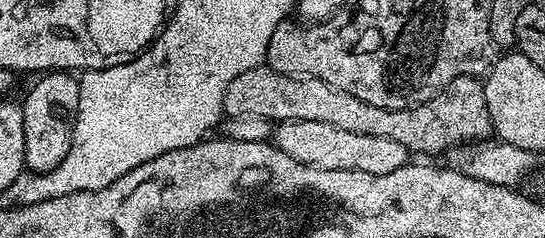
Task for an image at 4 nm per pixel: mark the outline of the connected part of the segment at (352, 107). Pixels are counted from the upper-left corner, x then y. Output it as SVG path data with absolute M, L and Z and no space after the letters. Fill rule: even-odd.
M270 67L250 69L233 83L225 93L224 114L228 117L261 115L272 123L281 121L316 121L341 127L341 131L357 131L361 135L385 135L397 139L412 154L446 154L456 146L487 141L492 136L489 107L485 107L483 81L479 77L458 77L436 97L431 97L410 109L378 109L310 75L278 73Z

